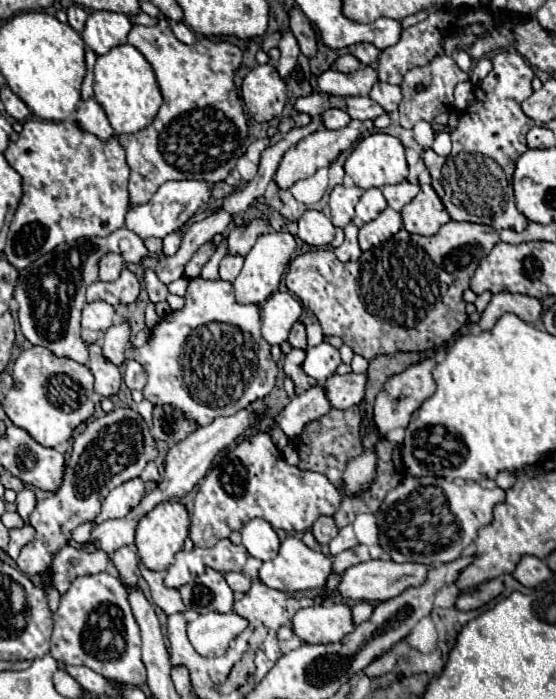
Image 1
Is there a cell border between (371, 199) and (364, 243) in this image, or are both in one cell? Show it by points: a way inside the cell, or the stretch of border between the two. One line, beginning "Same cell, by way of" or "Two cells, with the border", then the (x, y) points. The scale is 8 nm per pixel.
Two cells, with the border (359, 228), (361, 228), (365, 223), (369, 223), (369, 221), (373, 221), (373, 219), (376, 219), (388, 206)

